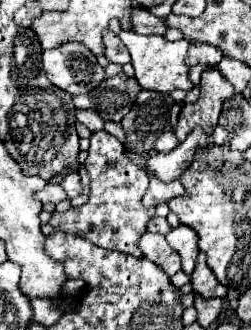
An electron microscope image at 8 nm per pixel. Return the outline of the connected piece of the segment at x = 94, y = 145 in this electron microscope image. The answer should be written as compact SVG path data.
M104 130L90 136L86 170L92 182L88 202L76 208L68 208L66 212L54 212L50 218L52 228L60 228L64 232L82 236L106 250L118 250L134 258L144 258L144 254L138 248L138 242L146 232L148 220L154 216L154 208L152 206L146 208L142 204L142 196L148 188L146 170L134 164L124 146Z

